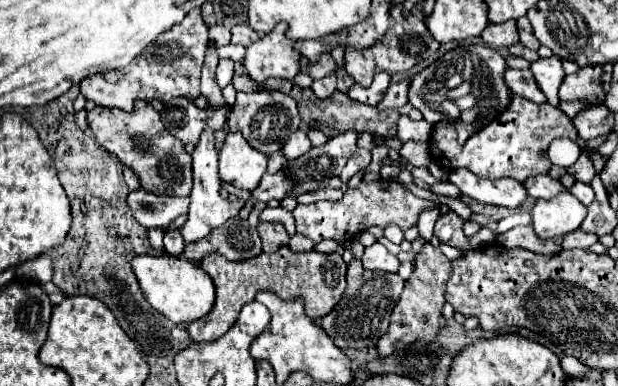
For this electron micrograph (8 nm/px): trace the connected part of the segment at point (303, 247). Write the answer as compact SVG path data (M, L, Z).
M295 235L295 237L291 237L291 241L289 241L289 247L291 247L291 251L295 251L295 253L303 253L303 251L311 251L313 249L313 241L311 239L307 239L305 235Z

